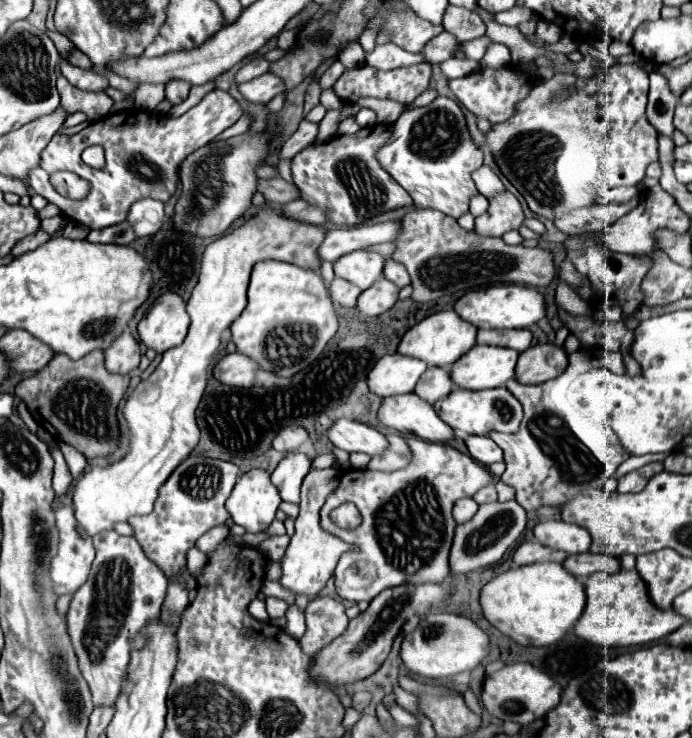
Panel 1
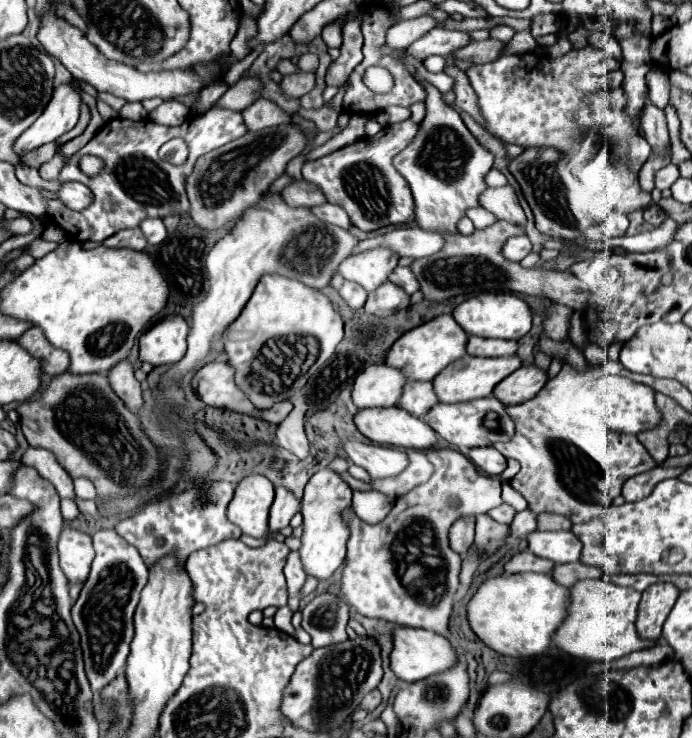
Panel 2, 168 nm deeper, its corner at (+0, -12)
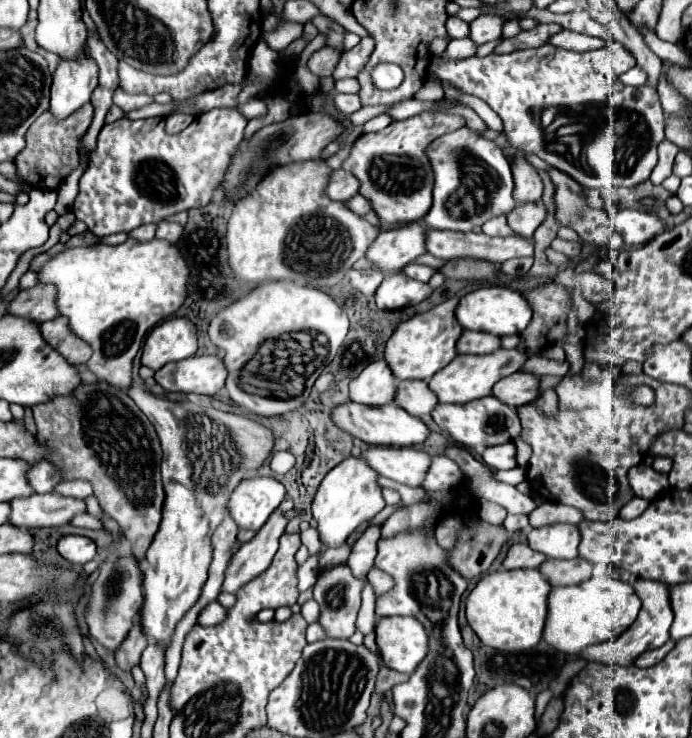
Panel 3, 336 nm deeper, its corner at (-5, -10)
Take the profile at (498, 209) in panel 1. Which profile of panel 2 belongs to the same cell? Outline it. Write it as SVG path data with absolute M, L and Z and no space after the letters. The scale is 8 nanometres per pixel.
M510 186L502 188L488 188L480 194L480 206L492 212L498 220L508 220L516 226L526 224L526 216L522 214L524 210L520 208L518 196Z

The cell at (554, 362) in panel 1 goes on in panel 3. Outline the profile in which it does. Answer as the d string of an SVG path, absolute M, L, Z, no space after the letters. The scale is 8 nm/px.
M517 372L509 378L501 378L497 386L493 386L493 396L503 404L517 408L523 404L531 404L539 394L539 378L529 372Z

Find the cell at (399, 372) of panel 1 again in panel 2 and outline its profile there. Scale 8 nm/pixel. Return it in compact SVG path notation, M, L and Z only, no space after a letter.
M376 364L366 368L354 382L352 398L358 408L388 408L396 406L400 402L400 396L404 392L404 384L408 384L408 376L402 370L390 368L386 364Z

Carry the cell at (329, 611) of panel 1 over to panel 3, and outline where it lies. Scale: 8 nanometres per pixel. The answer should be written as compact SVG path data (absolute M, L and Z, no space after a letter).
M339 564L317 574L317 582L313 584L313 598L321 606L321 626L325 628L329 638L349 638L355 632L355 620L361 606L361 590L365 580L355 578L347 564Z

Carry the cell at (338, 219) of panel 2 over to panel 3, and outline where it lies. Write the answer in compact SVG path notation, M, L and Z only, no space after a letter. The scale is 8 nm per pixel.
M361 194L353 196L351 200L347 200L347 204L349 204L349 208L351 208L353 212L361 214L361 216L363 216L365 220L369 220L371 224L375 224L375 226L381 226L381 220L377 218L377 214L373 214L373 208L369 206L369 200L361 198Z

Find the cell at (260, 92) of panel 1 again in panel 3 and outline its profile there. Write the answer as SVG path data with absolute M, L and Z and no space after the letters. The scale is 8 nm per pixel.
M325 46L321 50L317 50L311 58L309 58L309 68L313 74L317 74L319 78L325 78L325 76L331 76L337 62L341 60L341 54L343 54L343 48L337 50L337 48L331 48L331 46Z

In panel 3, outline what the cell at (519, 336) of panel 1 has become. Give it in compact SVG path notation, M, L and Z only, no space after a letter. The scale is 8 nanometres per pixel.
M463 330L461 338L457 340L459 354L489 354L499 348L499 338L485 332L471 332Z

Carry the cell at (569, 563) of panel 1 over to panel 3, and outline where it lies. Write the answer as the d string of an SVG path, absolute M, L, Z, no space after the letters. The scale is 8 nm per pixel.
M573 558L573 560L551 560L543 562L541 574L549 578L551 586L565 586L565 584L579 584L587 578L591 578L593 564L585 558Z

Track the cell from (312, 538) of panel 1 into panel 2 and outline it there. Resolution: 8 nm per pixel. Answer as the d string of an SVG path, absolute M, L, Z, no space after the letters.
M318 470L310 482L304 488L302 496L302 546L298 550L300 562L304 566L306 576L312 576L320 582L328 580L344 562L346 556L346 540L348 540L348 528L340 520L340 512L352 504L352 490L350 486L340 478L340 474L332 470Z

